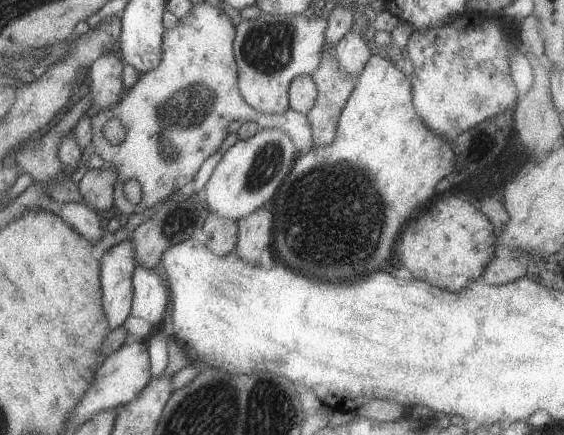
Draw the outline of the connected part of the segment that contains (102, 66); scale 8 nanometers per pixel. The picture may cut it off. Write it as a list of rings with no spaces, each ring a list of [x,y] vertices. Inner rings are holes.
[[[115,51],[100,56],[89,68],[87,82],[94,105],[101,109],[111,107],[119,102],[123,90],[123,62]]]

